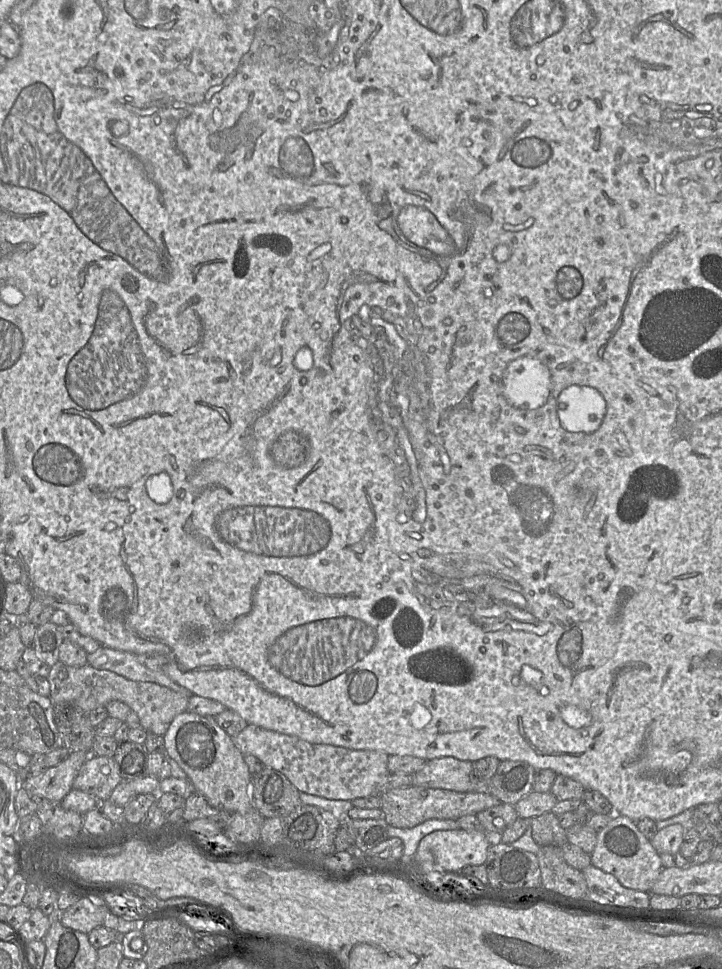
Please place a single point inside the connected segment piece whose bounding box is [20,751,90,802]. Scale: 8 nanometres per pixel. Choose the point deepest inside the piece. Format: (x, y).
(55, 783)

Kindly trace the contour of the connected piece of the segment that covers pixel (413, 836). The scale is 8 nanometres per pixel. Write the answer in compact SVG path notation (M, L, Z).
M431 819L413 828L388 827L389 838L400 838L404 844L404 855L415 856L419 843L426 835L439 830L460 829L456 820Z

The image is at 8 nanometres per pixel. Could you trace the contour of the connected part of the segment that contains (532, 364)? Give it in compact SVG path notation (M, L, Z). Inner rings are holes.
M521 357L510 362L503 375L504 395L515 408L533 410L542 406L550 391L548 368L532 357Z

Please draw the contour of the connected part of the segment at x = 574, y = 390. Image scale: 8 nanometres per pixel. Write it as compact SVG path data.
M572 386L558 398L558 417L562 427L574 433L592 433L605 415L605 401L594 388Z

